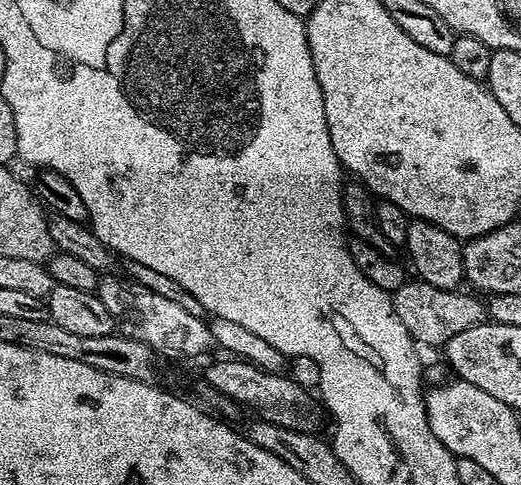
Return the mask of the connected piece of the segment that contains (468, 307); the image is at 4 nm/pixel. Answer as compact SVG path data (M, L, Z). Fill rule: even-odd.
M416 278L410 279L397 292L392 293L395 314L399 314L399 322L407 326L407 330L418 345L437 344L444 346L448 340L455 338L471 326L482 323L487 316L487 308L465 290L439 290L427 282Z

